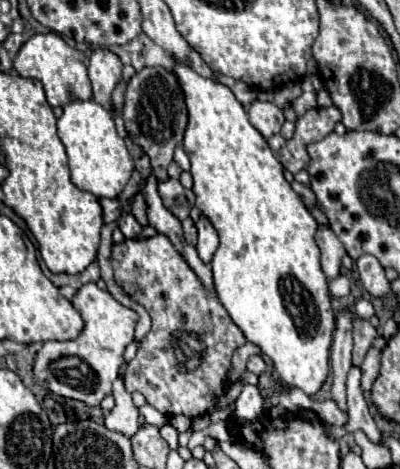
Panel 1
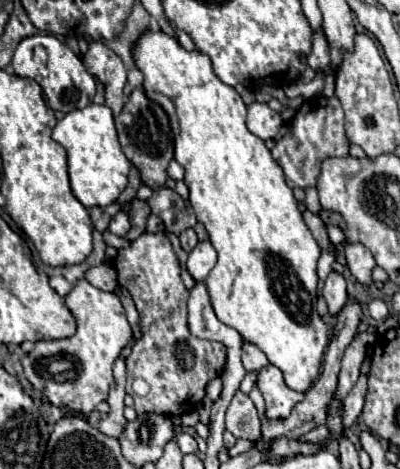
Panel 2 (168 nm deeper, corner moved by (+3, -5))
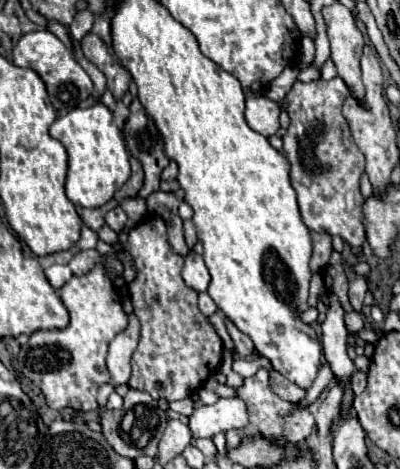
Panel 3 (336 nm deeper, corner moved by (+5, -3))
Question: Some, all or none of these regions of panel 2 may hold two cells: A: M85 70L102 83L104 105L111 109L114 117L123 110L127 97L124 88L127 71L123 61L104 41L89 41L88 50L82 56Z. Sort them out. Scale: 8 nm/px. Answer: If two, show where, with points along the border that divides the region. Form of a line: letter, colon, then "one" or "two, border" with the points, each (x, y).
A: one

